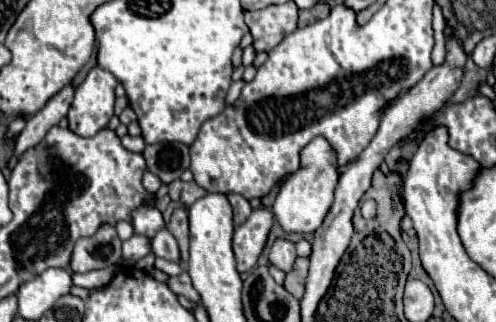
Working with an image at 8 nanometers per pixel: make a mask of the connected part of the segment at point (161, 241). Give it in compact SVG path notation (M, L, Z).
M162 229L156 233L156 237L152 239L152 251L166 259L166 261L174 261L174 263L180 263L180 249L178 249L178 243L176 239L172 237L172 233L168 233L168 229Z

